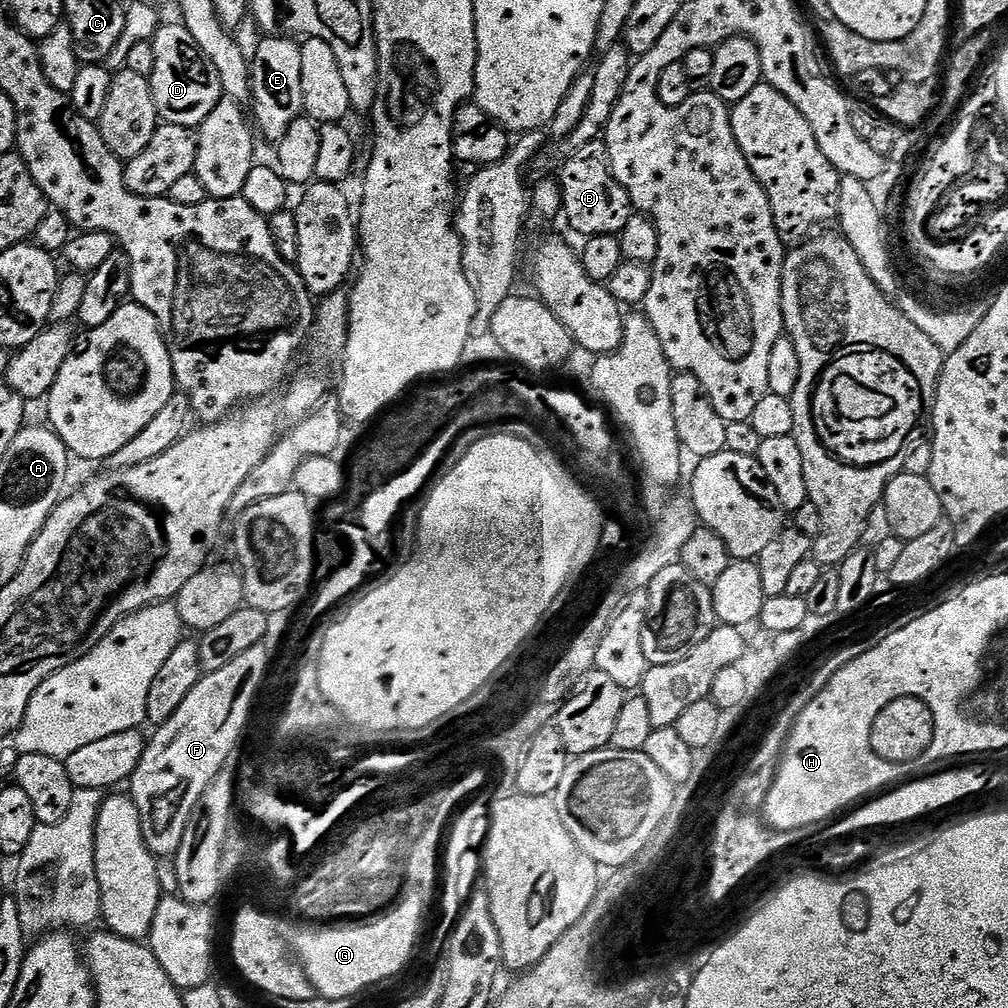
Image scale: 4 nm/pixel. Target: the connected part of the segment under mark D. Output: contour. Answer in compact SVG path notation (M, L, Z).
M161 23L150 42L154 46L154 70L150 79L157 117L166 124L199 129L206 114L210 114L210 110L225 99L218 70L214 70L214 66L204 57L198 42L194 42L190 30L186 30L183 23Z

